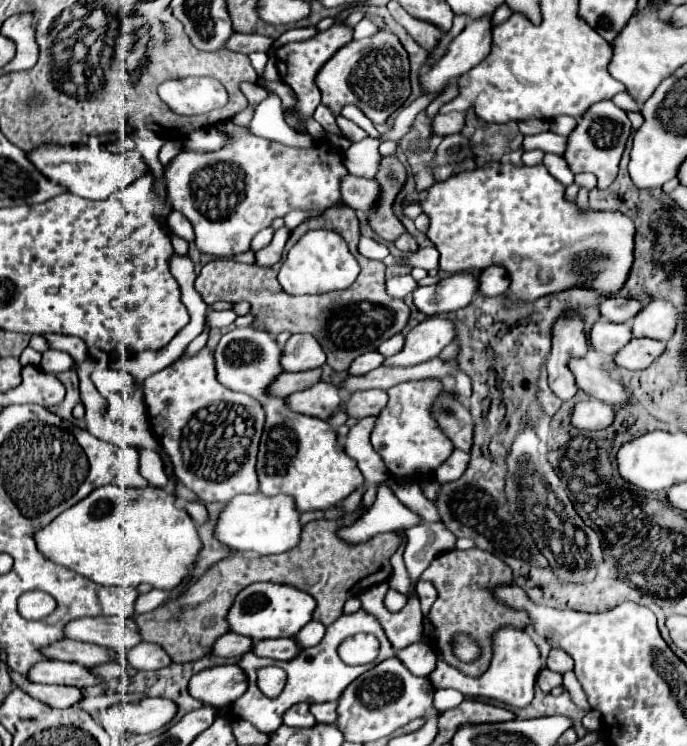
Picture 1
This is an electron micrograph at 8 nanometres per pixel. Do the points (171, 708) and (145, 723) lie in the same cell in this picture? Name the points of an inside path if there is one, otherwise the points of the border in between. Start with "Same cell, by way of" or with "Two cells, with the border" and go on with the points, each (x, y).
Same cell, by way of (158, 714)

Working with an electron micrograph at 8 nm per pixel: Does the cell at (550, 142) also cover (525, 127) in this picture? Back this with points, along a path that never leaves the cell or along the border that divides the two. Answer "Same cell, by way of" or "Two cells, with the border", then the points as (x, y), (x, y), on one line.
Two cells, with the border (525, 137), (540, 134), (540, 132), (549, 131)

